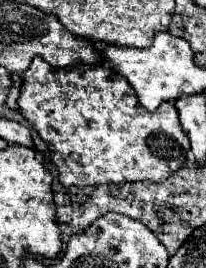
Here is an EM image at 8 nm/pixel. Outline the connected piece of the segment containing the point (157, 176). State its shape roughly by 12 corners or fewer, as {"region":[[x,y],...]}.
{"region":[[35,57],[21,115],[69,187],[165,181],[189,139],[105,65]]}

